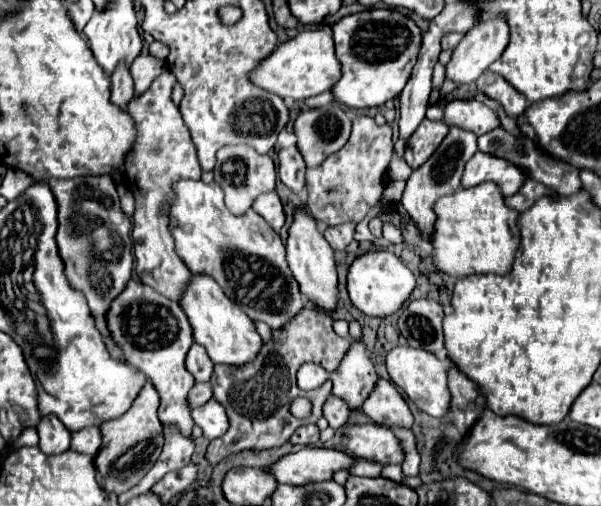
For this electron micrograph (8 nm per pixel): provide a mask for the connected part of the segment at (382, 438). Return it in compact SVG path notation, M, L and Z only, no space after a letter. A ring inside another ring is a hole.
M345 424L347 452L355 458L365 458L379 464L401 464L403 448L389 428L375 424Z

